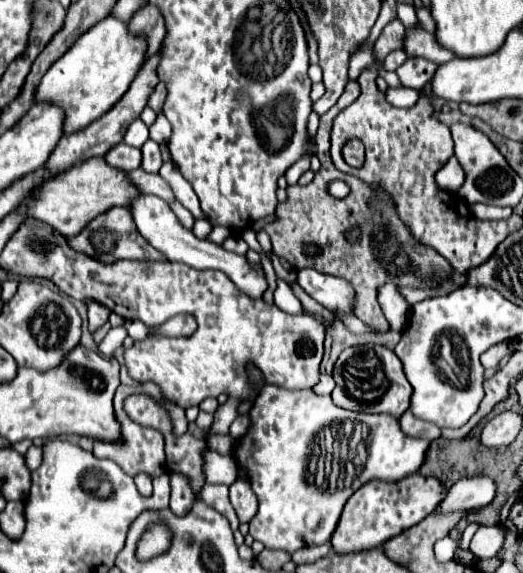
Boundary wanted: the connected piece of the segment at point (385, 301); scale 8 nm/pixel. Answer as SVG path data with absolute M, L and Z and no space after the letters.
M386 282L386 286L378 288L378 304L384 316L388 316L388 324L396 332L402 332L402 328L408 324L412 306L404 304L404 298L398 294L394 282Z

